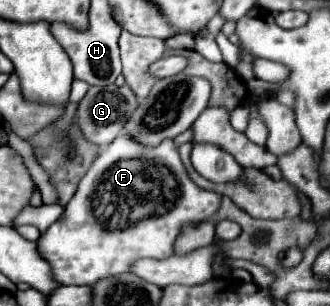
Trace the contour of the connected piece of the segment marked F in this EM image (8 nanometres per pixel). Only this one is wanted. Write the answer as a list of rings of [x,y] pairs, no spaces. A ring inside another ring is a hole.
[[[119,136],[119,138],[115,138],[115,140],[109,144],[109,148],[107,148],[103,154],[97,156],[97,160],[95,160],[93,166],[89,168],[89,172],[87,172],[87,174],[83,176],[83,180],[79,182],[79,188],[77,188],[75,196],[71,198],[71,202],[67,204],[63,216],[39,236],[39,240],[37,240],[37,250],[39,250],[41,258],[49,262],[55,282],[61,282],[61,284],[95,284],[95,282],[97,282],[99,278],[103,278],[103,276],[129,272],[131,262],[135,262],[137,258],[169,258],[169,256],[173,254],[173,240],[177,238],[181,226],[183,226],[185,222],[203,222],[203,220],[209,218],[217,208],[219,208],[219,194],[201,190],[199,186],[195,186],[195,182],[191,182],[191,178],[187,176],[187,172],[185,172],[185,168],[183,168],[183,164],[181,164],[179,152],[175,150],[173,142],[161,142],[161,144],[155,146],[155,148],[145,148],[145,146],[139,146],[137,142],[131,142],[131,138],[127,138],[127,136]]]

